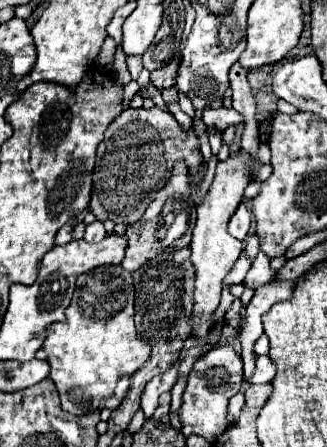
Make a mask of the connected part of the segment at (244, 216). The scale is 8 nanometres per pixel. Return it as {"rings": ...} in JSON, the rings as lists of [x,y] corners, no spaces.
{"rings":[[[240,205],[236,209],[236,213],[230,217],[228,221],[228,233],[234,235],[236,239],[244,241],[248,237],[248,231],[250,231],[250,223],[252,223],[252,215],[250,211],[246,209],[246,205]]]}

